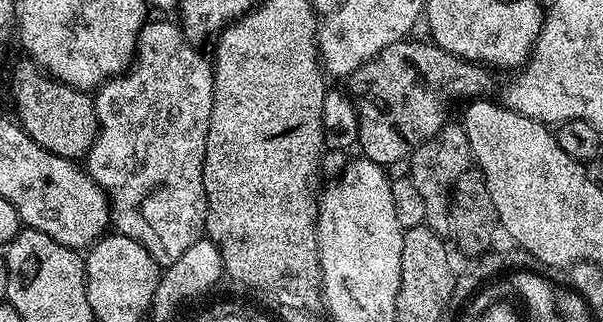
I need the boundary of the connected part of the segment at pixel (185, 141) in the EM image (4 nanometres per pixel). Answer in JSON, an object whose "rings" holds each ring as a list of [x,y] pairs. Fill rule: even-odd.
{"rings":[[[147,20],[138,36],[138,46],[134,52],[134,60],[130,62],[125,73],[119,73],[108,81],[102,82],[94,97],[94,106],[98,116],[98,134],[92,143],[90,152],[84,158],[84,168],[98,186],[106,192],[110,201],[110,220],[113,228],[128,239],[136,239],[152,255],[152,259],[160,267],[176,263],[192,243],[200,240],[206,223],[206,192],[204,191],[204,151],[208,143],[208,123],[212,115],[212,99],[214,98],[214,71],[211,62],[201,53],[199,46],[182,32],[181,24],[170,21]]]}

